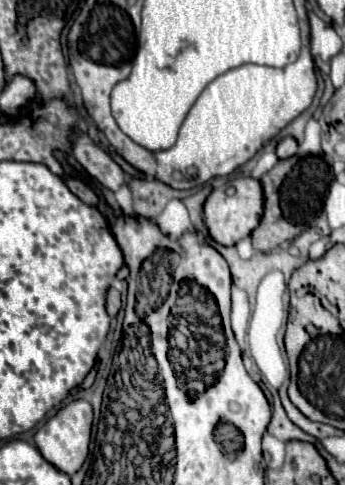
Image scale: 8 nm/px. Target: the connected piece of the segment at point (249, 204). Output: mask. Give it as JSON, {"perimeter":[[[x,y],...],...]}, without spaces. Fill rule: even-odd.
{"perimeter":[[[249,177],[231,179],[227,185],[211,191],[211,195],[205,201],[203,213],[205,213],[207,231],[209,231],[211,239],[215,239],[219,245],[225,245],[225,247],[235,245],[239,239],[247,237],[259,225],[259,219],[263,213],[261,183],[255,179],[249,179]]]}

